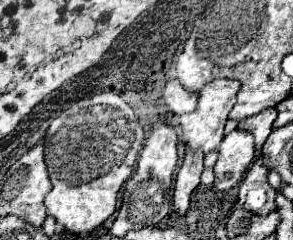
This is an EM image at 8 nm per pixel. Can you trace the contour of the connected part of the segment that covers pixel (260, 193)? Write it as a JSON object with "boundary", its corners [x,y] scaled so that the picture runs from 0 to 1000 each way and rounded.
{"boundary":[[[881,646],[881,663],[840,713],[833,754],[819,763],[812,838],[805,838],[812,863],[881,896],[915,896],[935,879],[942,796],[915,771],[915,721],[922,704],[901,688],[894,646]]]}

